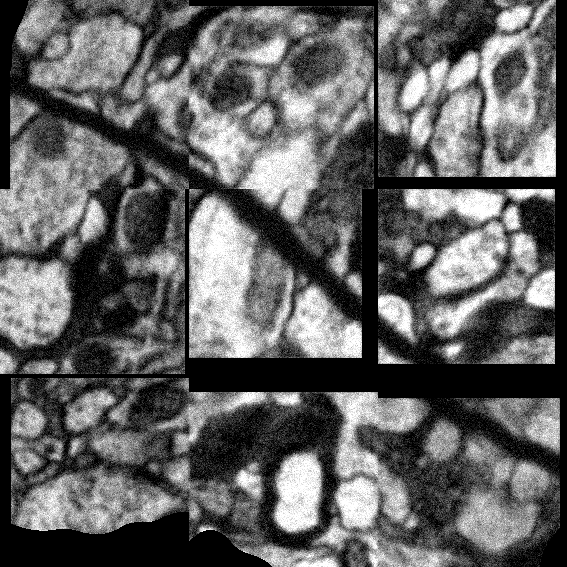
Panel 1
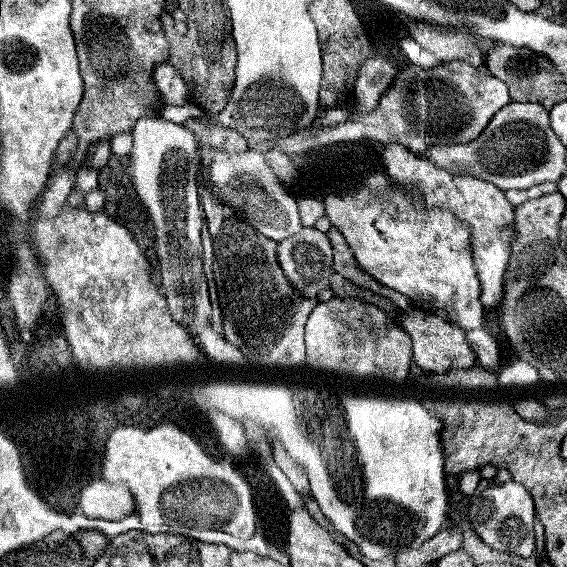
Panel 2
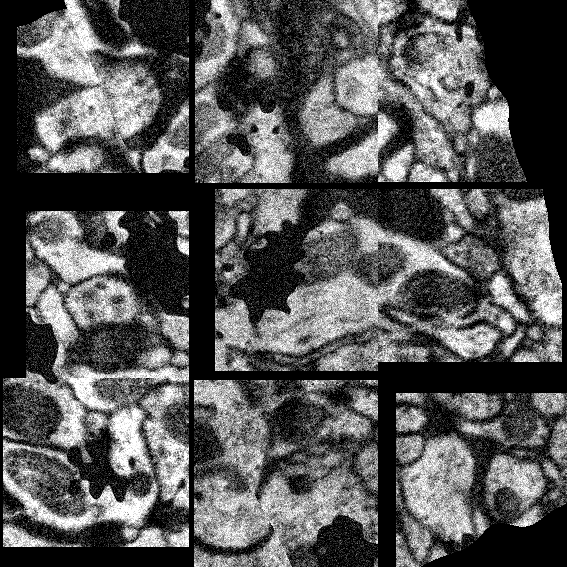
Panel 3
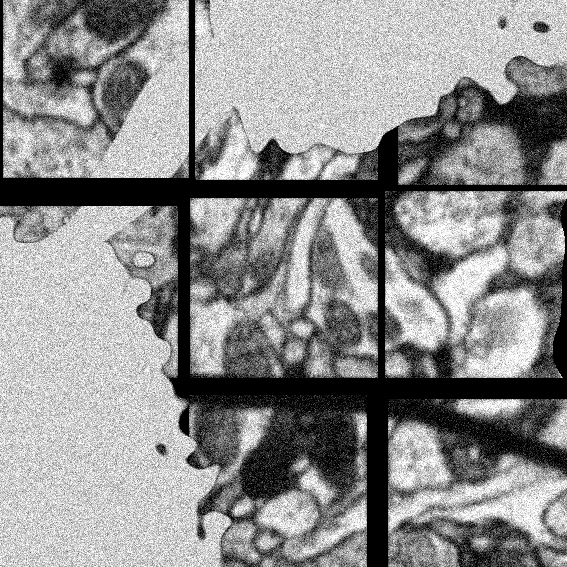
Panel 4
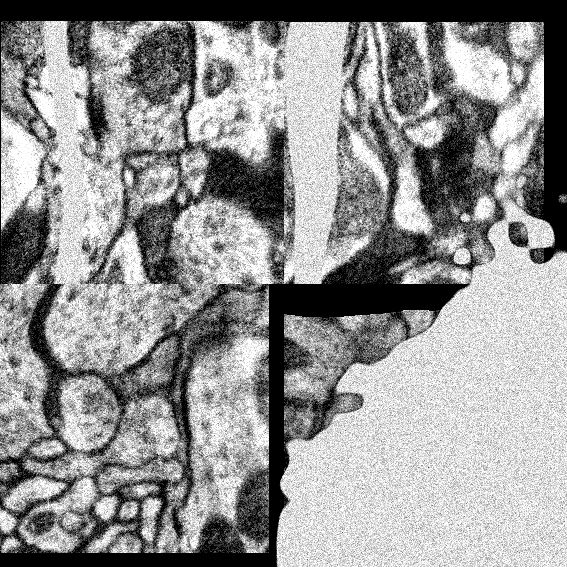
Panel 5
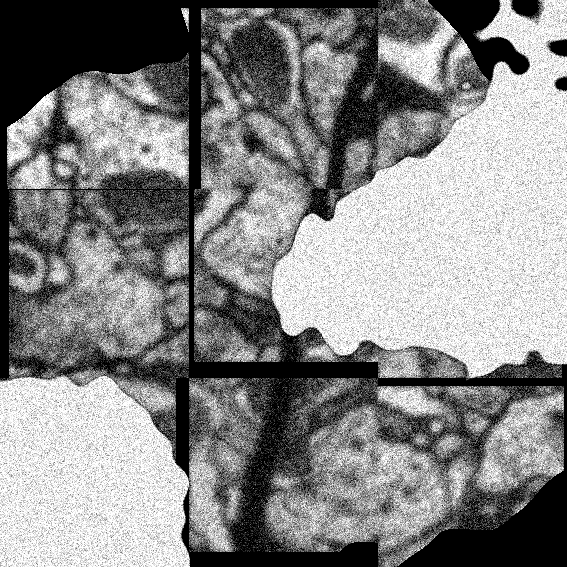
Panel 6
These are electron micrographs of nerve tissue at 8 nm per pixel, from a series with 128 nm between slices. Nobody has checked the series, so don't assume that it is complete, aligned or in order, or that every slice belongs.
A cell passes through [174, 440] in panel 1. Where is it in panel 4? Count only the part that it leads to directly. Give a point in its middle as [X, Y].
[243, 508]

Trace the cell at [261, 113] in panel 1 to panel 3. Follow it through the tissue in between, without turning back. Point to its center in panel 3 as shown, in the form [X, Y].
[96, 422]

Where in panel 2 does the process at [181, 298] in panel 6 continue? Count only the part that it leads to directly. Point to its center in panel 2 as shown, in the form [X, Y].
[436, 342]

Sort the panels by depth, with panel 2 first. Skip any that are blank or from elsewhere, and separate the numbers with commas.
2, 6, 5, 4, 3, 1

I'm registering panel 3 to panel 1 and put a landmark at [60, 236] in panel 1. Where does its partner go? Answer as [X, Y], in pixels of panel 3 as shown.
[362, 489]

